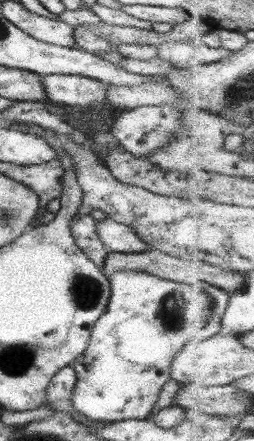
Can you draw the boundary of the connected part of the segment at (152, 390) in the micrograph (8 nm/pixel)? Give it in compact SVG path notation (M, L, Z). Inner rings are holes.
M118 271L110 273L107 278L109 282L110 298L108 304L105 306L104 312L96 319L94 327L90 333L89 344L86 349L69 365L75 373L75 385L71 397L71 406L75 416L79 415L94 422L118 422L119 420L142 420L152 411L159 398L159 393L162 385L169 380L169 369L174 356L183 348L186 342L193 342L194 340L207 340L212 336L216 336L222 332L222 317L226 314L228 303L231 300L231 293L218 285L212 283L194 283L184 284L177 283L170 280L164 280L162 277L150 275L150 273L140 271Z

